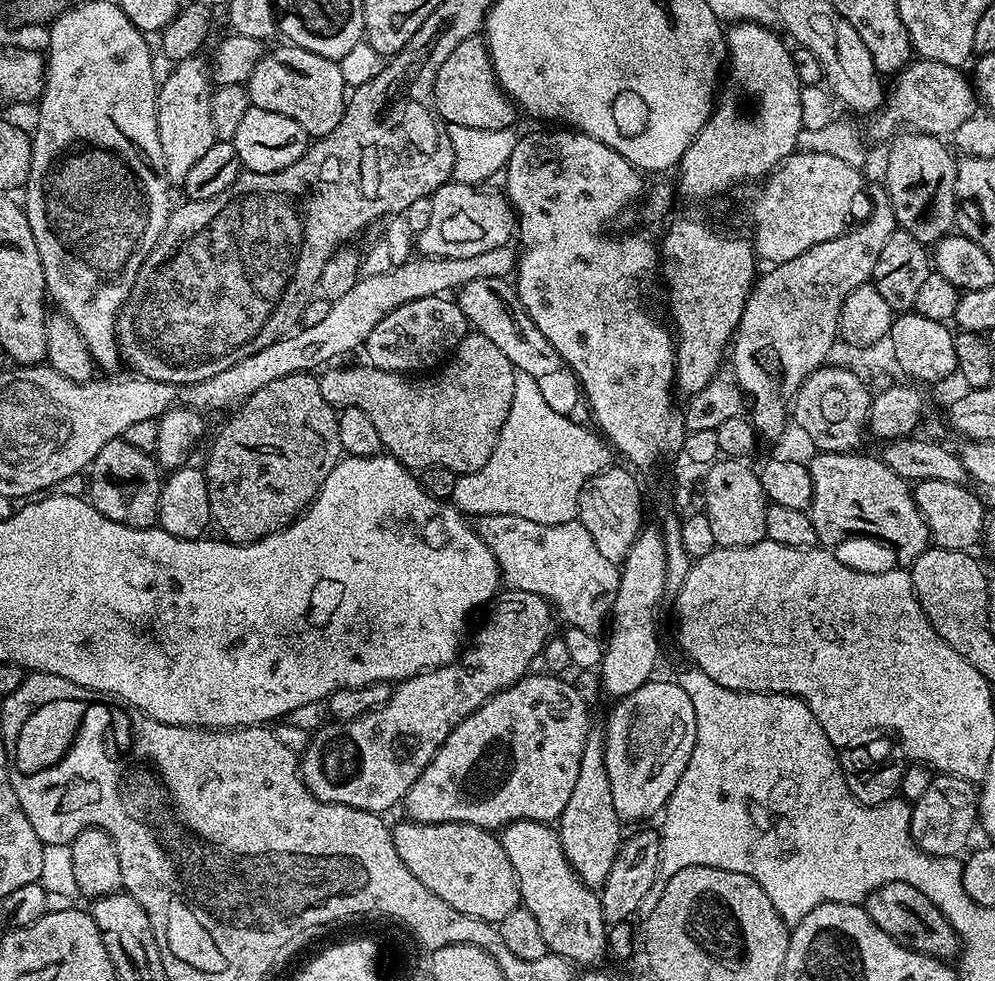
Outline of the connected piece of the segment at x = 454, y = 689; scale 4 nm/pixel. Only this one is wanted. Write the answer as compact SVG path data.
M504 590L487 605L486 612L489 612L488 621L477 630L473 640L471 637L470 644L473 644L473 648L465 647L459 662L432 668L429 672L419 672L408 680L401 680L393 687L392 696L381 708L375 708L373 712L367 712L353 720L325 723L311 733L299 757L300 777L316 800L377 814L387 813L387 808L392 808L395 804L397 807L410 786L418 782L422 770L430 766L434 754L444 745L458 722L474 714L474 710L482 707L494 694L506 690L523 676L529 675L531 668L528 667L535 660L537 663L538 657L554 635L552 605L538 594Z

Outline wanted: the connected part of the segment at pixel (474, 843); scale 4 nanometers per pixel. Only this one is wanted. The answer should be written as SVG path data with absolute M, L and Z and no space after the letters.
M403 822L392 828L392 841L398 850L398 858L406 862L410 874L422 882L442 902L450 902L454 910L462 910L462 914L470 914L474 918L499 922L510 914L510 910L521 907L520 887L514 874L514 866L510 866L510 858L506 858L506 850L499 839L489 829L479 828L473 824L418 824Z

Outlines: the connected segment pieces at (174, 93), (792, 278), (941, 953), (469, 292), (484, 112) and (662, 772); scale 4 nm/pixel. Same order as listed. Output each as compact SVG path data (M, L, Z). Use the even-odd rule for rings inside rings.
M199 55L189 60L179 61L168 77L161 79L156 93L156 117L158 118L158 142L162 142L162 158L164 159L164 175L169 185L183 185L186 174L210 150L210 146L218 143L214 122L210 118L212 105L212 89L214 87L206 64L200 61Z
M876 186L876 189L871 189L870 195L872 212L866 219L849 227L843 236L830 242L818 242L818 246L810 246L806 254L798 254L798 258L790 258L790 262L769 267L769 272L765 276L763 273L748 293L748 301L730 345L730 364L732 360L732 372L736 375L732 375L734 383L745 397L750 398L750 423L763 439L765 436L768 440L776 440L783 434L784 423L788 424L790 420L790 408L787 403L784 405L784 400L791 401L808 376L824 367L832 347L838 344L842 302L846 302L846 298L858 290L858 286L871 281L874 265L878 263L878 254L882 254L882 246L886 246L886 238L898 231L896 215L888 202L888 193L883 187ZM752 348L768 348L776 364L768 360L752 360Z
M890 882L876 888L868 893L862 906L877 926L910 950L937 958L952 958L961 951L960 937L957 936L954 926L950 926L942 910L938 910L938 906L934 906L934 902L926 898L926 894L922 894L922 890L914 890L910 882Z
M474 278L474 282L466 282L458 290L458 303L469 325L490 338L490 342L494 342L494 346L498 346L498 350L502 350L506 358L517 360L519 371L533 376L544 393L551 393L551 388L568 388L574 384L558 350L554 350L546 334L542 334L542 330L534 326L530 314L526 314L518 298L515 287L507 279Z
M477 34L466 38L466 42L458 42L454 46L450 58L438 66L438 78L434 78L434 94L432 101L436 103L436 112L445 125L474 127L477 130L502 130L515 125L518 109L496 82L492 72L492 59L488 53L488 41Z
M653 678L647 684L634 690L628 696L621 696L615 701L612 713L608 716L608 724L604 729L604 761L606 774L610 774L610 794L614 794L614 810L621 821L644 820L647 816L663 813L670 794L674 794L674 786L678 786L678 778L686 770L690 762L690 754L694 754L695 718L694 702L688 704L690 694L682 690L679 682L672 684L668 680Z

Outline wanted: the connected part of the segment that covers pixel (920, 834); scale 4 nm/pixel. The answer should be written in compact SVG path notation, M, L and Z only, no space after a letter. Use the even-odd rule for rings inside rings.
M943 774L933 775L930 786L912 804L912 821L910 830L912 838L919 848L932 853L934 856L955 856L961 855L960 851L968 844L972 831L978 828L978 788L975 783L963 780L957 776L946 776Z

